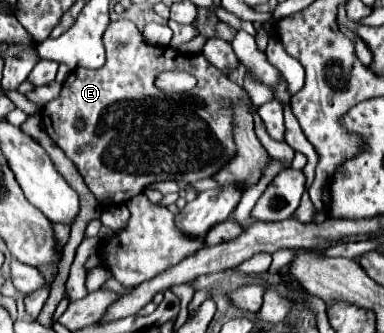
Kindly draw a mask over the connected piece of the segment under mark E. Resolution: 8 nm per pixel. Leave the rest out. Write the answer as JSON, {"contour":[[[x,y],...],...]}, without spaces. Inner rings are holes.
{"contour":[[[117,19],[111,21],[105,35],[103,45],[107,53],[107,61],[99,69],[75,69],[69,79],[63,83],[61,95],[55,101],[49,101],[43,109],[43,125],[49,137],[63,149],[63,153],[75,163],[77,171],[85,179],[85,185],[97,197],[101,207],[127,203],[131,197],[143,193],[149,183],[159,181],[185,181],[193,183],[205,177],[211,177],[231,155],[235,155],[235,143],[231,143],[231,115],[227,115],[227,99],[245,99],[249,103],[249,95],[237,83],[229,81],[223,71],[213,67],[203,53],[179,53],[171,47],[157,47],[143,41],[139,29],[127,21]],[[161,71],[187,71],[197,79],[197,85],[187,93],[161,95],[155,87],[155,75]],[[75,119],[85,119],[83,131],[75,131]]]}

